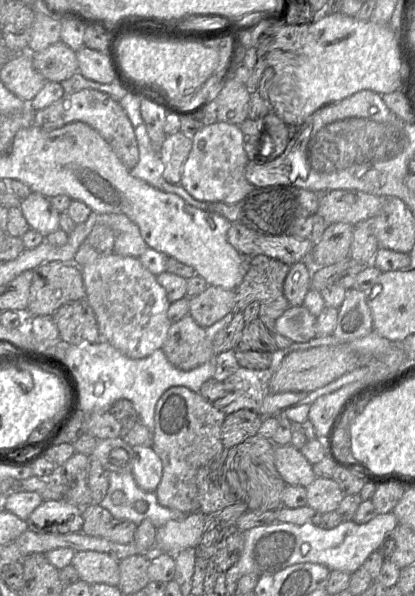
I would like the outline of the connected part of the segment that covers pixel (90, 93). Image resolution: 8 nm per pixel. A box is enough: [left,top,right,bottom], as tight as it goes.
[32,89,139,169]

